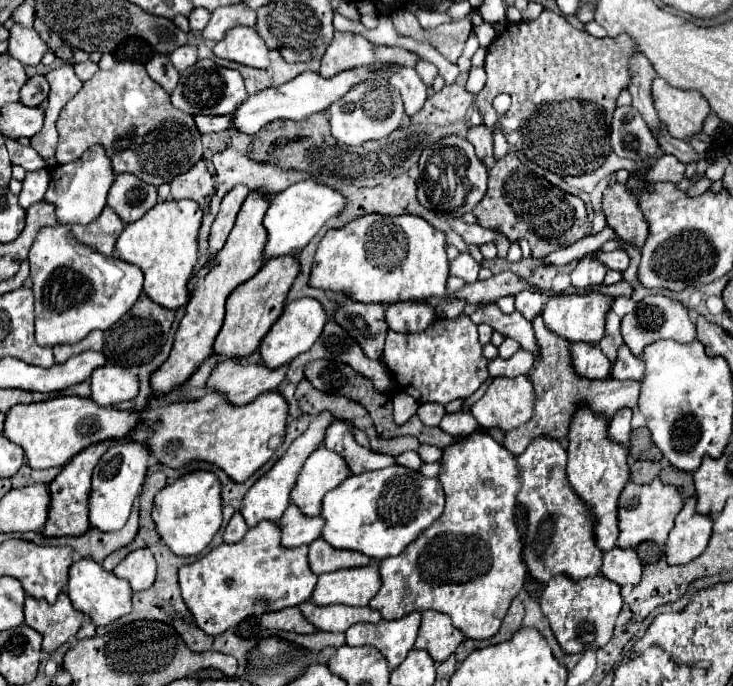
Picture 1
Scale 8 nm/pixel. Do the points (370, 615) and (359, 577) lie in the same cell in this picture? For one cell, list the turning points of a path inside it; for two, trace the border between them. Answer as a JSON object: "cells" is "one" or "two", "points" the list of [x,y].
{"cells":"two","points":[[310,600],[314,602],[314,604],[319,604],[320,606],[329,606],[330,604],[343,604],[355,607],[368,606]]}

